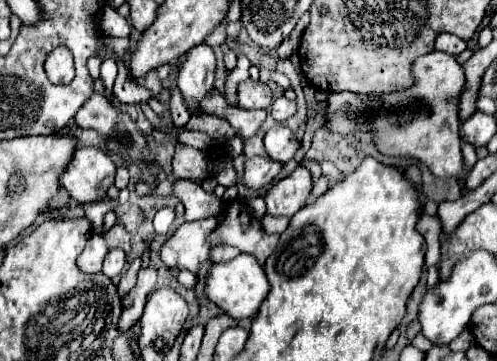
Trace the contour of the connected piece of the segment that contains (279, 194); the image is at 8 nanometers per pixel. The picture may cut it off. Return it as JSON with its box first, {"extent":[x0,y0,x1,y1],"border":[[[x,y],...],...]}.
{"extent":[266,167,312,217],"border":[[[296,167],[288,177],[276,181],[270,191],[266,193],[266,205],[270,215],[284,215],[292,217],[298,213],[312,193],[312,175],[306,167]]]}

